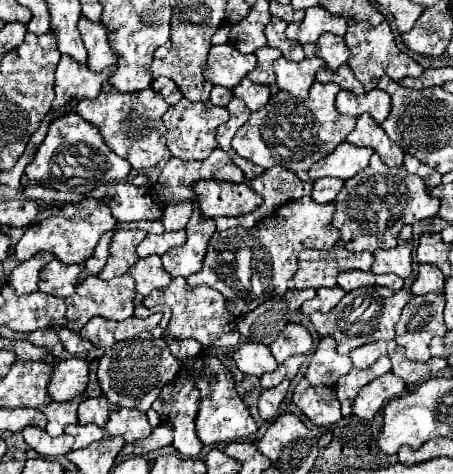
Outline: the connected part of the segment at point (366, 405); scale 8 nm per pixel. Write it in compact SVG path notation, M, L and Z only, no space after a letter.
M393 373L377 377L375 381L371 381L359 391L353 403L353 413L359 419L371 421L391 399L399 397L403 391L405 391L405 383Z

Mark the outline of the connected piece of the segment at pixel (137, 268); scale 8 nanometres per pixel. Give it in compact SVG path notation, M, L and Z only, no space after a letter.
M149 255L139 259L131 269L129 275L135 279L135 305L141 305L143 299L159 287L167 287L171 283L169 273L165 273L159 255Z

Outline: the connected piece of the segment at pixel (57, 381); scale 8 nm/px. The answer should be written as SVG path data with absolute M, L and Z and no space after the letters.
M67 357L53 365L53 375L49 381L49 395L53 401L65 403L81 393L85 393L89 379L89 365L81 357Z

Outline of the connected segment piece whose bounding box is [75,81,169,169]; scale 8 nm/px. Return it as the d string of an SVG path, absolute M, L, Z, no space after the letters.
M105 81L97 99L79 101L75 111L95 127L99 127L103 139L111 149L127 159L133 169L149 169L155 167L165 153L165 125L161 121L163 113L169 109L165 99L153 89L121 93L109 81Z

